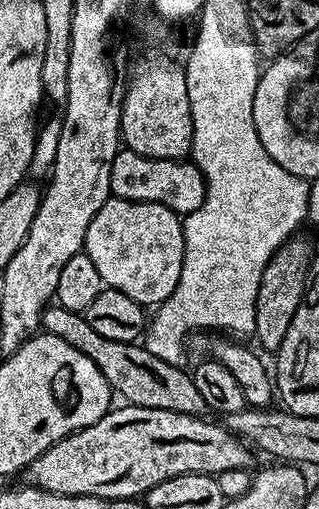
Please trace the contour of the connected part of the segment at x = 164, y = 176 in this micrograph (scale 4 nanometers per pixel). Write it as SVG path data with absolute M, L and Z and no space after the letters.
M122 148L114 156L114 164L110 168L110 188L113 198L131 202L160 202L181 216L197 210L206 196L204 174L195 162L179 158L174 160L147 158L138 156L138 152L127 148Z

